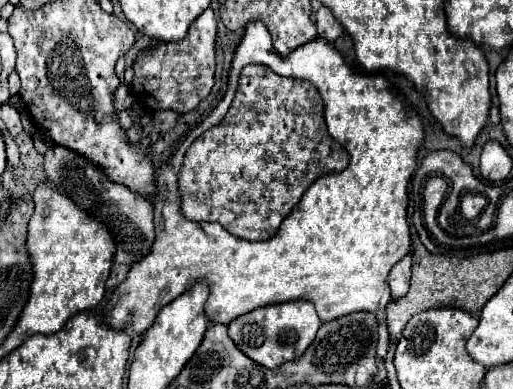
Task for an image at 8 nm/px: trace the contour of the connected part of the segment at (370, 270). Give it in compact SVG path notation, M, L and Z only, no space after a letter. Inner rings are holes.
M250 22L246 26L244 38L236 50L232 70L230 70L230 82L224 100L220 106L210 114L210 118L198 126L172 154L170 162L162 166L158 174L158 194L154 196L154 224L156 224L156 240L152 244L152 250L148 256L144 256L138 264L132 266L128 272L128 278L112 290L112 296L104 304L106 322L112 328L126 328L128 322L132 322L132 330L136 334L144 334L152 324L156 314L170 304L178 294L182 294L190 284L194 284L200 278L208 280L210 296L206 302L206 314L210 322L222 322L230 324L234 318L256 310L260 306L278 304L286 300L310 300L316 306L316 312L322 322L336 320L350 312L368 310L374 312L380 328L380 340L378 340L378 356L388 354L390 336L386 326L386 304L390 302L390 288L388 288L388 272L392 266L410 254L412 242L410 242L410 226L406 220L408 210L408 184L410 176L416 170L416 156L418 148L424 142L424 126L422 118L418 114L412 114L408 104L402 100L402 96L396 92L396 88L382 76L382 74L356 74L352 68L344 62L338 50L334 50L326 40L320 36L312 40L310 44L304 44L302 48L296 48L288 56L280 56L270 40L270 32L260 22ZM248 64L262 64L270 66L276 74L288 76L288 78L300 78L312 82L324 100L326 110L326 124L328 132L334 140L338 140L350 154L350 164L344 172L330 172L322 176L318 182L314 182L302 196L296 208L290 216L282 222L276 236L262 242L250 242L232 236L219 222L192 222L182 216L180 212L180 188L178 188L178 172L182 168L182 156L188 150L190 142L194 142L204 130L218 124L224 114L228 112L234 92L238 88L238 76L244 66Z

